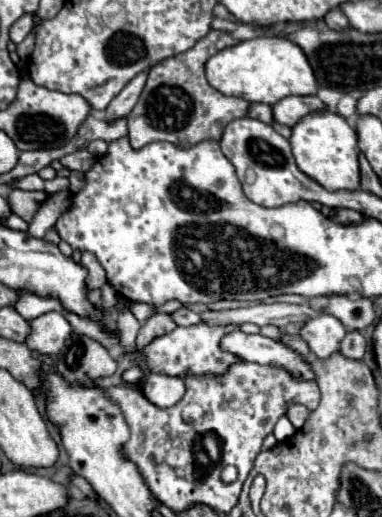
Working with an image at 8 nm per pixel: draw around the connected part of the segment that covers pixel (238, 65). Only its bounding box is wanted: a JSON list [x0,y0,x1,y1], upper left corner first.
[204,37,318,105]

